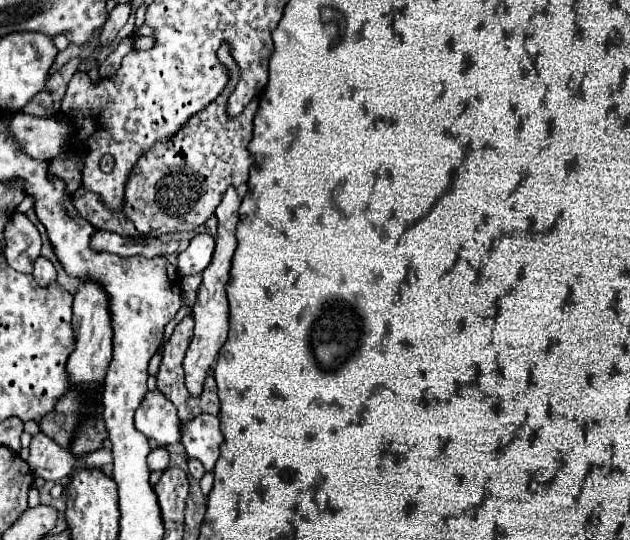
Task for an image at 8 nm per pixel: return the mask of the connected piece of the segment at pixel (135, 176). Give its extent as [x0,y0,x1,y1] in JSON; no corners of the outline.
[72,43,258,237]

